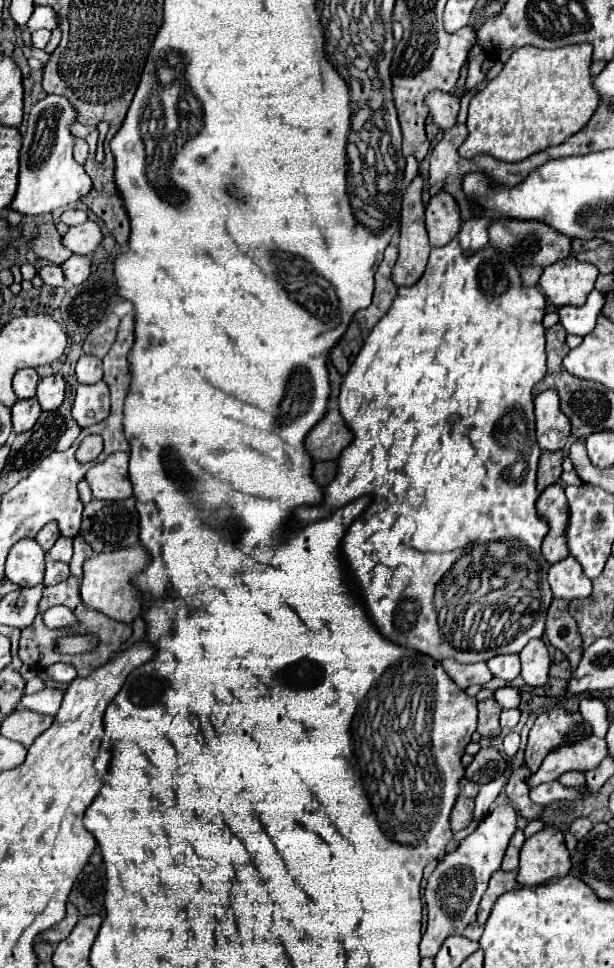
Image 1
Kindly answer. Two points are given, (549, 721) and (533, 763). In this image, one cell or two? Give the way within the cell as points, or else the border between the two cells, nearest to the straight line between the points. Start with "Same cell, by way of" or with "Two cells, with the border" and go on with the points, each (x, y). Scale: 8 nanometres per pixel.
Same cell, by way of (541, 742)

